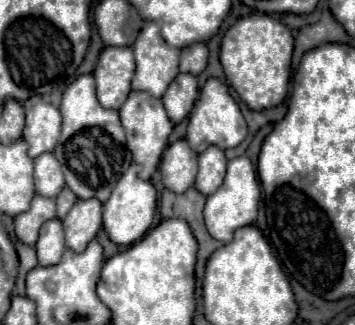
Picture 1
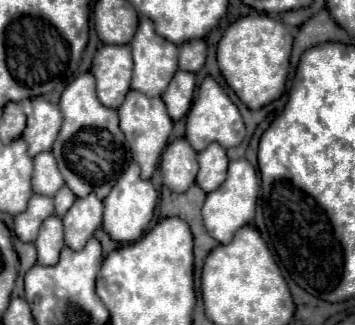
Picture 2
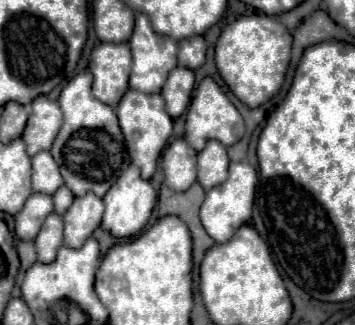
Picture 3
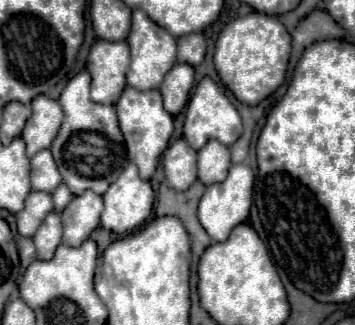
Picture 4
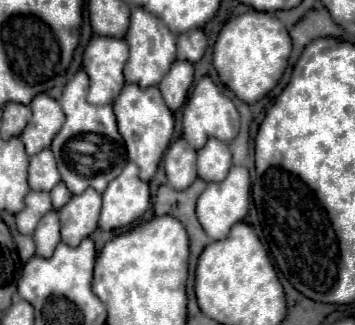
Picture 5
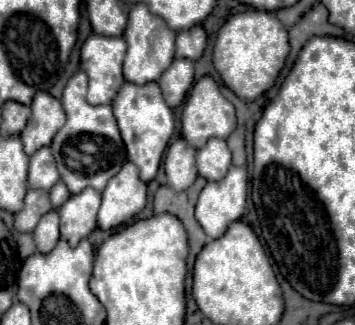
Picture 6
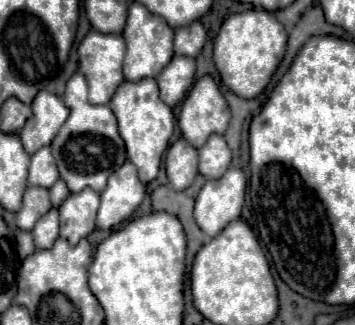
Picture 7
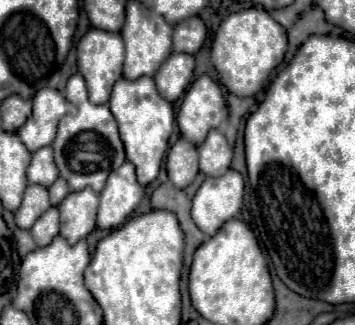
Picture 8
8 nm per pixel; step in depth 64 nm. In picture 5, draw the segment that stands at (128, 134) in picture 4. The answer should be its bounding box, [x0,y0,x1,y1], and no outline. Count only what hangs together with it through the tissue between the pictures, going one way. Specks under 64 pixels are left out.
[114,84,174,182]

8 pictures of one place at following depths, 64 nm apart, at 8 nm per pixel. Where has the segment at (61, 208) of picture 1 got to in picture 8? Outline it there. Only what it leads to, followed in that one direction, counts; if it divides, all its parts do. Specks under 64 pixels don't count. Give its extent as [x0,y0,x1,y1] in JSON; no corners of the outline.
[48,178,68,206]

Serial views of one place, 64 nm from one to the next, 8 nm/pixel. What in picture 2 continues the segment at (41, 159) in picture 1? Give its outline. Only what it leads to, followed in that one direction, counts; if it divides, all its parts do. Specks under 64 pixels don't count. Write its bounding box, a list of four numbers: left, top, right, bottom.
[32,152,64,196]

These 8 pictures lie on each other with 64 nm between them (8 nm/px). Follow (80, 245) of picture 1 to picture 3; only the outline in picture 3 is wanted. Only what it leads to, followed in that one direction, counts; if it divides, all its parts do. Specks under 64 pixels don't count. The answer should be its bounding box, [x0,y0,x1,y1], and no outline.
[64,192,104,248]

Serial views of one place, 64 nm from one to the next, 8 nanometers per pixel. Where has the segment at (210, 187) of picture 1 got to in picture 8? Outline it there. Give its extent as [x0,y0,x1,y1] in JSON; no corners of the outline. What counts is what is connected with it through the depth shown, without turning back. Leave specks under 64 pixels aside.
[198,130,232,176]

